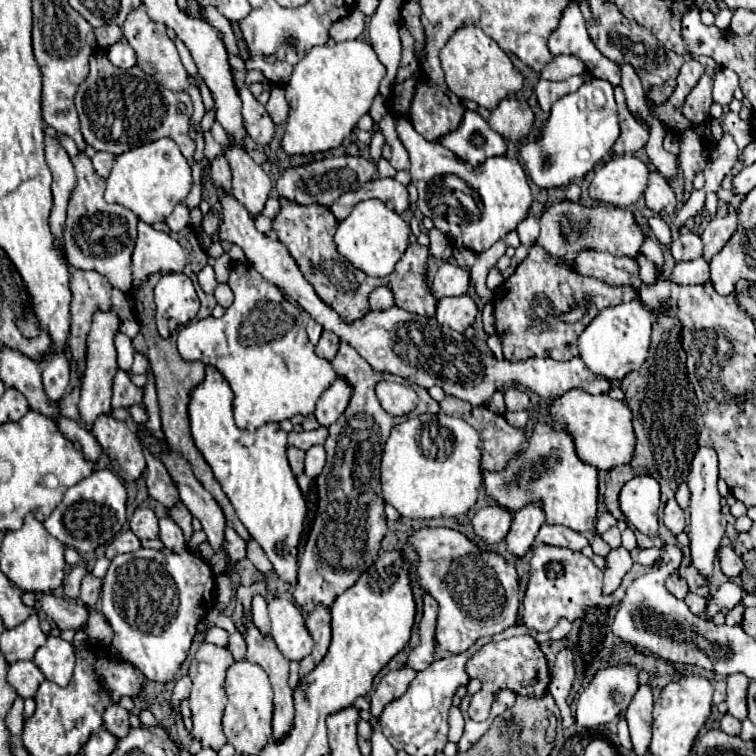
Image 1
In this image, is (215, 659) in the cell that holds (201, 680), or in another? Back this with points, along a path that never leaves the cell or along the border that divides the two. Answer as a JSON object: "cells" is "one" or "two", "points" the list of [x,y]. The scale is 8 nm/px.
{"cells":"one","points":[[211,669]]}

